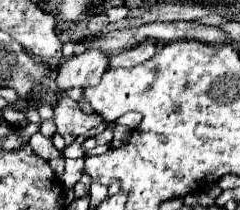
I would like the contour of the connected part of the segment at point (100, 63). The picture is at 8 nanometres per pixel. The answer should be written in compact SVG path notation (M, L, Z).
M88 49L80 55L62 61L56 73L58 93L66 93L72 87L94 87L100 83L102 73L108 69L108 57L98 49Z

